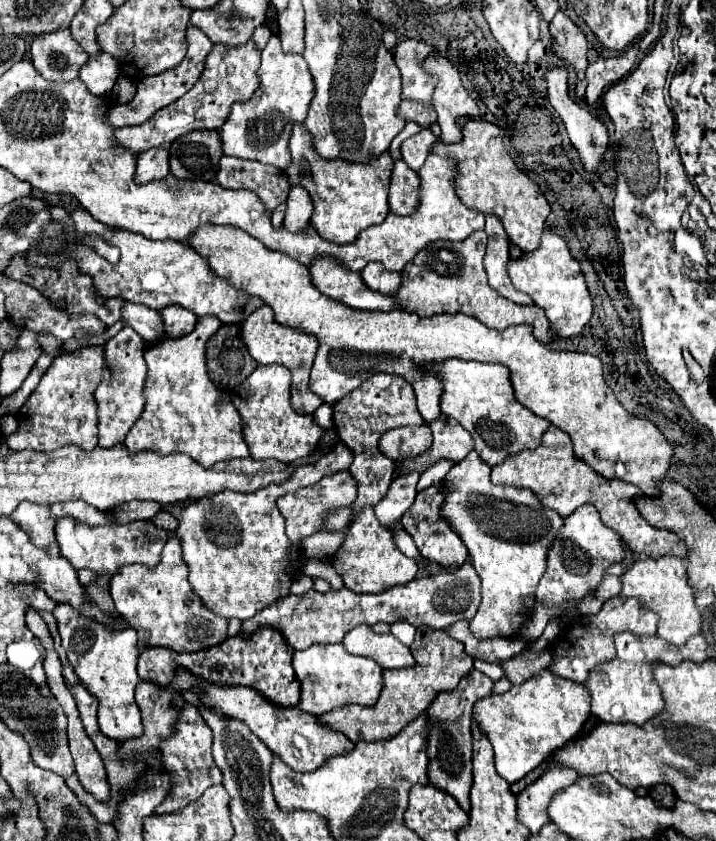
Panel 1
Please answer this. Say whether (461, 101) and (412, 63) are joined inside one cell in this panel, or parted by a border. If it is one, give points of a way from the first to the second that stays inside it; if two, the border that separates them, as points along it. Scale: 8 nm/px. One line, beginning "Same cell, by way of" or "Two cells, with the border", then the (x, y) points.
Two cells, with the border (433, 108), (433, 94), (437, 85), (437, 77), (430, 75), (422, 67), (422, 63), (424, 63), (424, 61), (428, 59), (428, 57), (439, 54)

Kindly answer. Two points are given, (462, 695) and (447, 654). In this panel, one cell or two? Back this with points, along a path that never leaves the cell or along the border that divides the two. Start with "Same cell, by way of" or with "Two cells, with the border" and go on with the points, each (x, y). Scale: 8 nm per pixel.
Two cells, with the border (427, 710), (432, 706), (434, 699), (440, 693), (456, 689), (462, 677), (474, 669)

